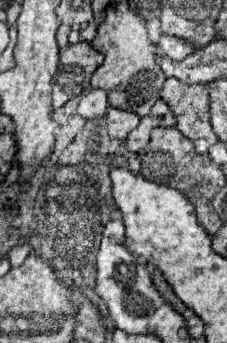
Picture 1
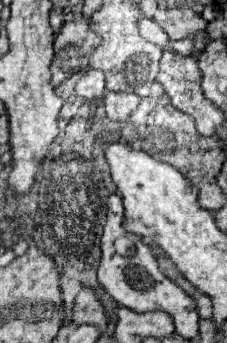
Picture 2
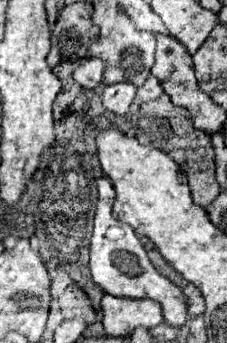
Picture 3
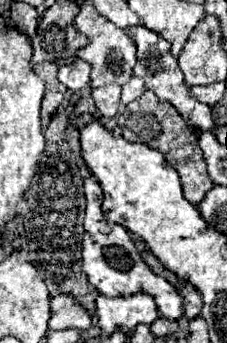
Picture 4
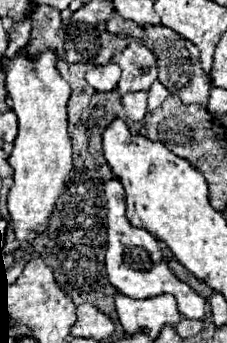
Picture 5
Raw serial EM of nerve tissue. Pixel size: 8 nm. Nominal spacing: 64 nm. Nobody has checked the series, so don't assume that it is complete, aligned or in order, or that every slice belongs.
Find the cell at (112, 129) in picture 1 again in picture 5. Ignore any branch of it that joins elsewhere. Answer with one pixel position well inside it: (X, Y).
(135, 105)

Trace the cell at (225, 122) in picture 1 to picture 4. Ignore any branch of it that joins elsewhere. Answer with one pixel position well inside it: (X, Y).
(203, 61)

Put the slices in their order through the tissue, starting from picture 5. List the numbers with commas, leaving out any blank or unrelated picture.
5, 4, 3, 2, 1

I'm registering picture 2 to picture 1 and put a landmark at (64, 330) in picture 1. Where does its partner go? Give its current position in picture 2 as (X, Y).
(73, 313)

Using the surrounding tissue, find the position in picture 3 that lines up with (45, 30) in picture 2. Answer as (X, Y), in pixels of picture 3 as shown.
(43, 19)

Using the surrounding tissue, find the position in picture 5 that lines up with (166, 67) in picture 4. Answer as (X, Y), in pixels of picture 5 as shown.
(194, 72)

